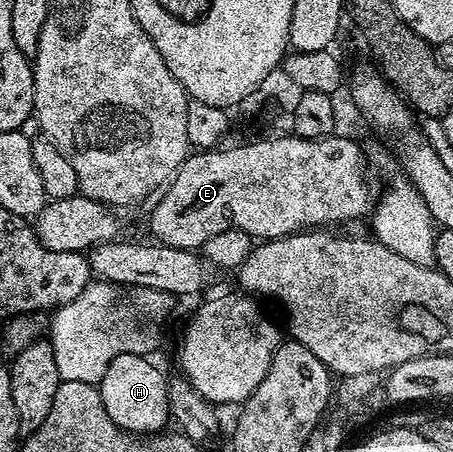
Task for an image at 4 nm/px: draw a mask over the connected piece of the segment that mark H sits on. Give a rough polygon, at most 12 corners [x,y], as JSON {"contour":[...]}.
{"contour":[[148,356],[110,362],[98,385],[129,434],[169,423],[168,383]]}

